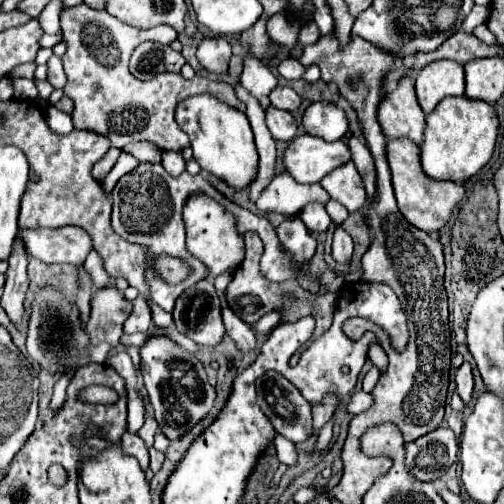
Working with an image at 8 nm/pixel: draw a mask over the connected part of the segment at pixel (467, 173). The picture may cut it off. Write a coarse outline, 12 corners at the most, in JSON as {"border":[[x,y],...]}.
{"border":[[446,97],[426,117],[428,177],[464,183],[492,157],[490,103]]}

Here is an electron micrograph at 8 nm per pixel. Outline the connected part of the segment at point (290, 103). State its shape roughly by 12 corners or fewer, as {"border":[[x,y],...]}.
{"border":[[276,87],[270,103],[276,109],[296,111],[302,103],[292,87]]}

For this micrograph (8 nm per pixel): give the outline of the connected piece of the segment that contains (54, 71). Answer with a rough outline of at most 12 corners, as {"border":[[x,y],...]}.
{"border":[[56,55],[48,59],[48,81],[62,89],[66,75]]}

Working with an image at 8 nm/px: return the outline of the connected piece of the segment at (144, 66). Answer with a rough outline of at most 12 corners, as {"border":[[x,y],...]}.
{"border":[[146,41],[132,53],[130,71],[146,81],[178,73],[184,57],[170,45]]}

